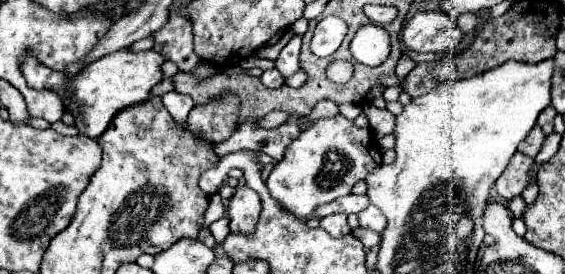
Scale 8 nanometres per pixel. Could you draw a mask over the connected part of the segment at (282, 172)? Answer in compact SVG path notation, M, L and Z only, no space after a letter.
M343 115L317 119L305 129L285 151L285 157L273 167L267 189L271 197L291 215L307 221L319 205L331 203L341 195L349 195L359 179L365 179L381 163L381 151L371 131L357 129Z

